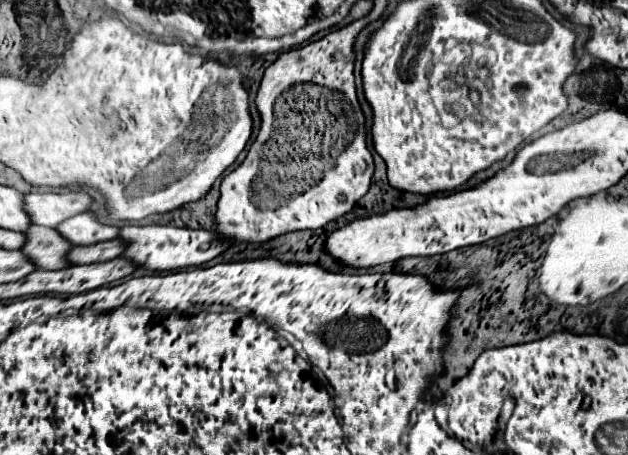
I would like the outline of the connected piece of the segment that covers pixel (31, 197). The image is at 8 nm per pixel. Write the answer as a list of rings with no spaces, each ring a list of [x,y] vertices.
[[[81,191],[67,193],[29,193],[23,197],[23,211],[33,225],[57,227],[67,217],[87,211],[91,197]]]

